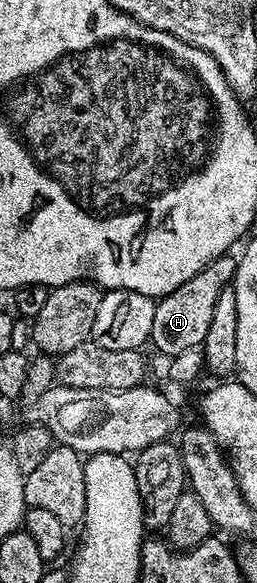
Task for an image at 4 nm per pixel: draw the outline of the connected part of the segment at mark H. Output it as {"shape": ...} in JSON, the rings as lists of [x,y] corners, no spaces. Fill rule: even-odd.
{"shape":[[[233,255],[217,256],[212,262],[208,262],[208,266],[204,266],[204,270],[188,278],[184,286],[176,286],[176,290],[161,297],[154,306],[149,343],[155,344],[166,358],[173,358],[181,351],[193,347],[201,349],[204,334],[208,334],[208,326],[216,310],[216,297],[220,295],[220,290],[231,287],[237,269],[238,261]]]}

